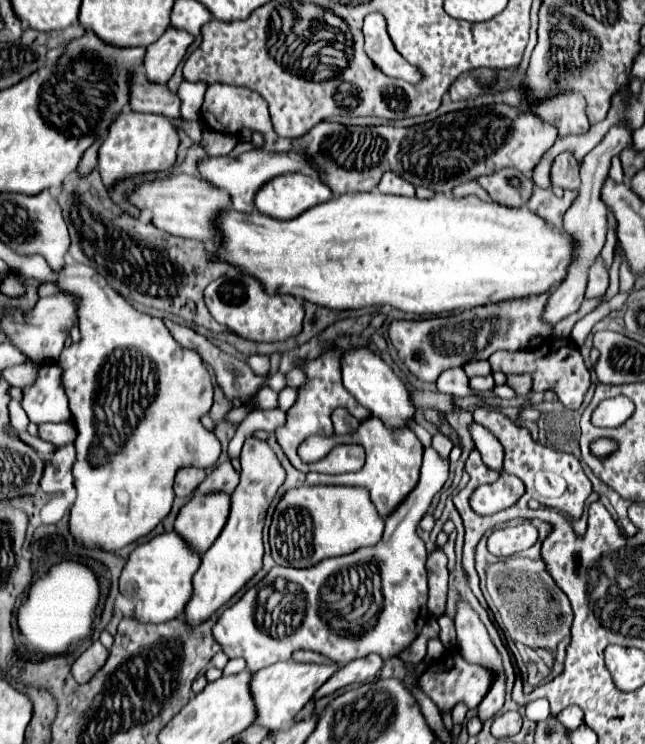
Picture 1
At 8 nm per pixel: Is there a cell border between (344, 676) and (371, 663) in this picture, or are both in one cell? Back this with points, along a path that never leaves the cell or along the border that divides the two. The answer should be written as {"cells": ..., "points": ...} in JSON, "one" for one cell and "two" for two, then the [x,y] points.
{"cells":"one","points":[[357,667]]}

